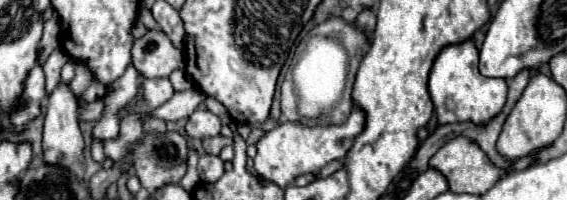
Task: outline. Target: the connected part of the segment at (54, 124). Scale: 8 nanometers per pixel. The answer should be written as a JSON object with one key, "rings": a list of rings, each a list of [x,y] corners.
{"rings":[[[59,82],[47,98],[43,132],[43,158],[47,164],[69,166],[83,160],[83,136],[79,130],[77,108],[73,90],[65,82]]]}

